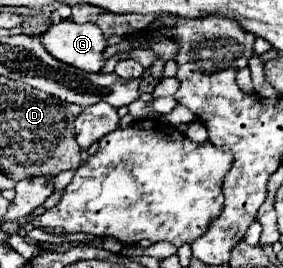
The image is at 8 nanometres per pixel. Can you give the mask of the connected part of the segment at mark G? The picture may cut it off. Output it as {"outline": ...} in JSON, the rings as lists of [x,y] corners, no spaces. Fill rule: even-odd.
{"outline":[[[63,20],[41,34],[41,42],[53,58],[87,74],[99,74],[107,62],[103,58],[107,38],[95,24],[75,24],[73,20]]]}

